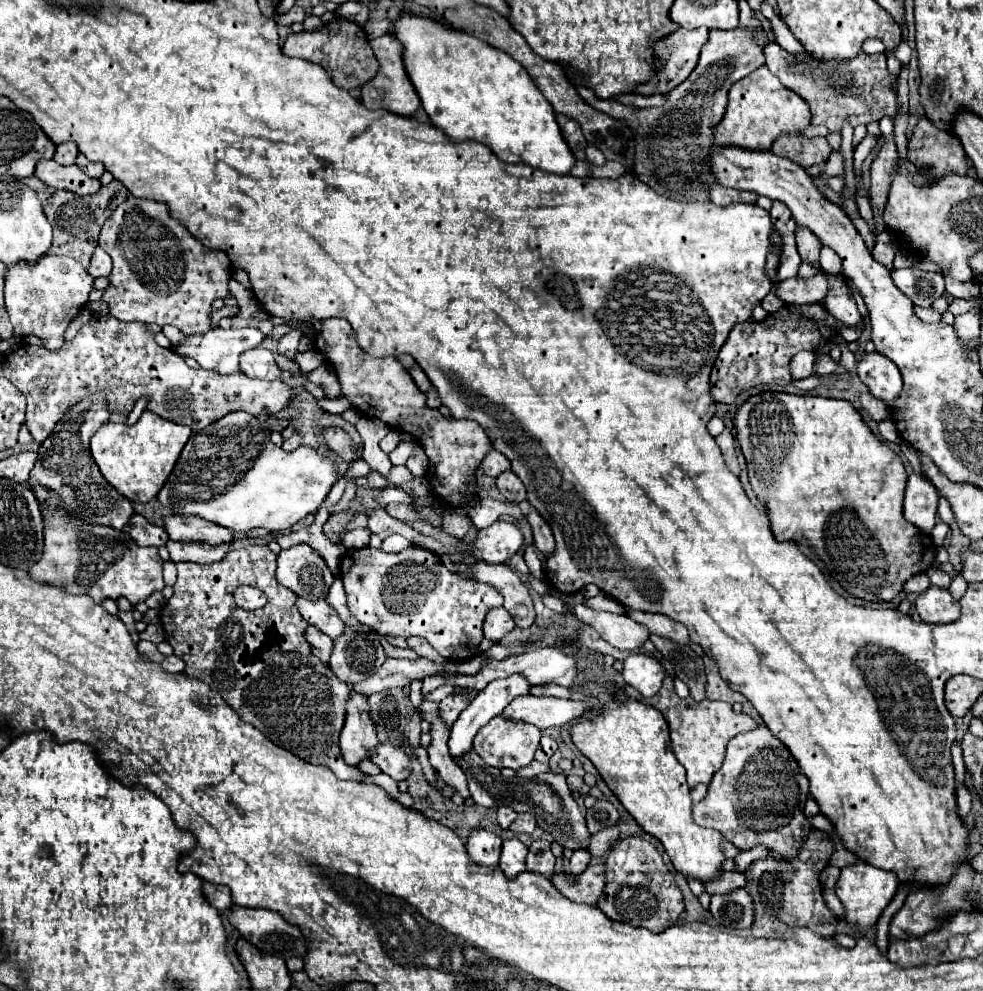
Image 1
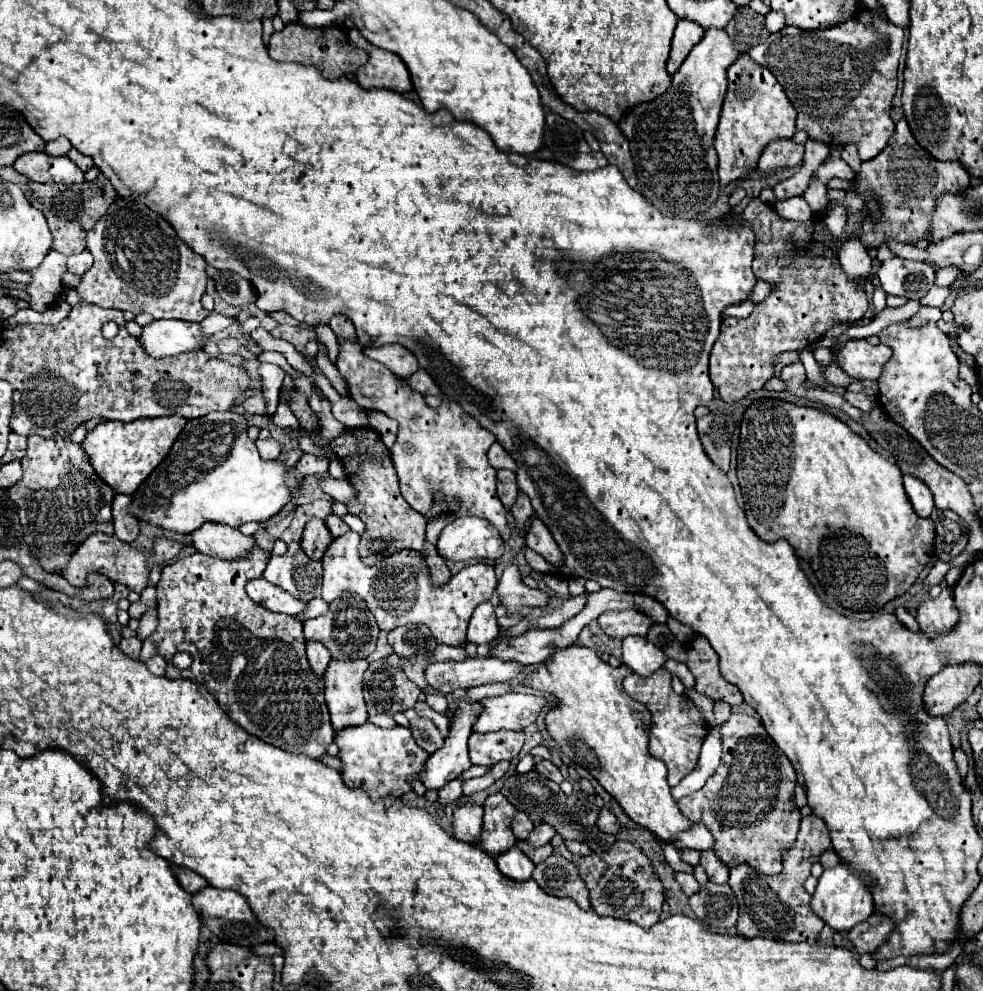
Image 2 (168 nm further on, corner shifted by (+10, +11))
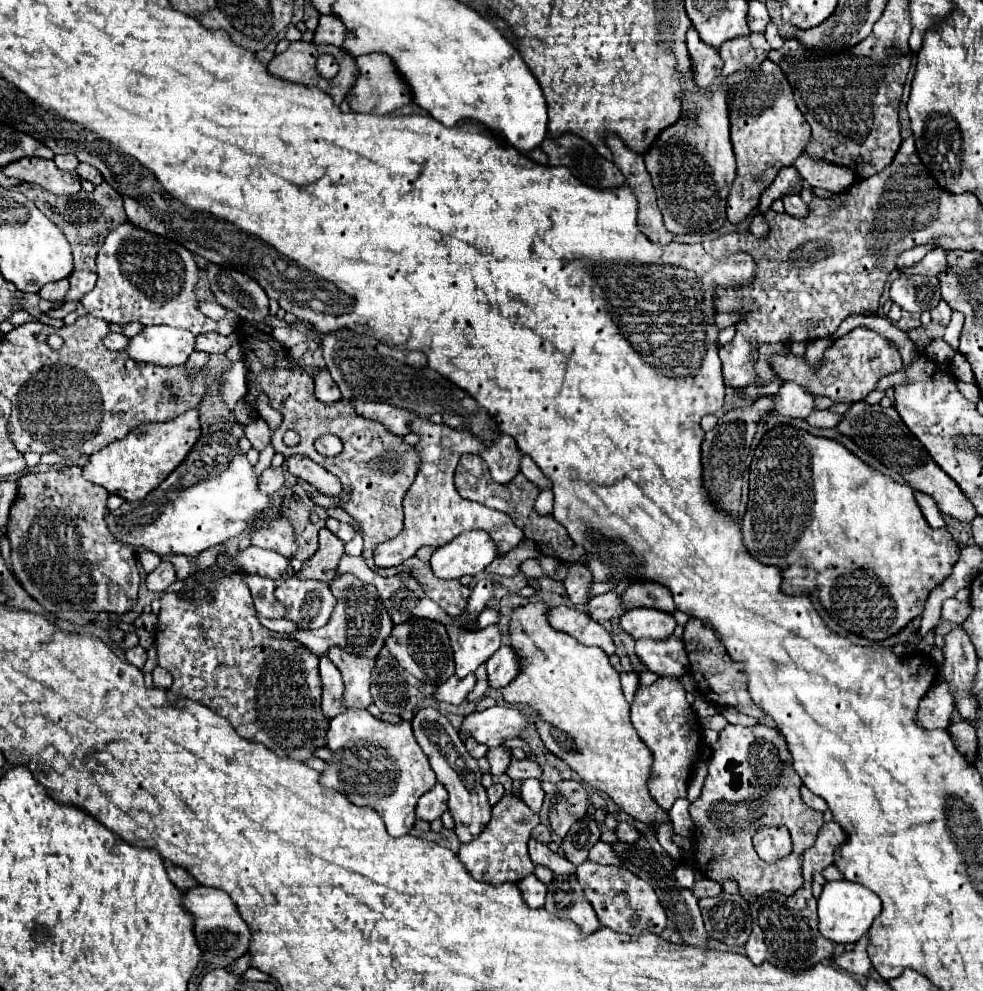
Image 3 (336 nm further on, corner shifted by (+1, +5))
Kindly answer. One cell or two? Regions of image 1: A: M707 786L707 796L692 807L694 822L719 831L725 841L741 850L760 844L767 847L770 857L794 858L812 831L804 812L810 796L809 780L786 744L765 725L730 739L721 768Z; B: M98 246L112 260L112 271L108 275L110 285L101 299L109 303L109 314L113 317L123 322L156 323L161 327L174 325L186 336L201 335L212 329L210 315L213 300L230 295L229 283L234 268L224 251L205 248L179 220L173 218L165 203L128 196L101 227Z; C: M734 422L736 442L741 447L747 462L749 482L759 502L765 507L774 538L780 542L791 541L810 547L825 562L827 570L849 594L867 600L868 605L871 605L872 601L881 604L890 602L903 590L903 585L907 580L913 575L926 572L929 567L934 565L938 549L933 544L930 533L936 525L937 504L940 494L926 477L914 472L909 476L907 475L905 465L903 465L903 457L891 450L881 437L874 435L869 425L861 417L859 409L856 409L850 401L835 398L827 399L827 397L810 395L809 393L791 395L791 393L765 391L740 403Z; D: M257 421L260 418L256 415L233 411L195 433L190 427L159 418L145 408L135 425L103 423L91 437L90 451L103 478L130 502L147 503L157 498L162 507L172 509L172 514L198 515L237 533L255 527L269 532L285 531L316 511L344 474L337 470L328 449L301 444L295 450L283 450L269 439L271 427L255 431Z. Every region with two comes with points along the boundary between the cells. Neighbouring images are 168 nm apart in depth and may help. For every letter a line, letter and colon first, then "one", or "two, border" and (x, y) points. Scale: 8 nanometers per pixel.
A: one
B: one
C: two, border (908, 476), (903, 492), (902, 515), (923, 532), (929, 534)
D: two, border (192, 432), (174, 465), (156, 497)

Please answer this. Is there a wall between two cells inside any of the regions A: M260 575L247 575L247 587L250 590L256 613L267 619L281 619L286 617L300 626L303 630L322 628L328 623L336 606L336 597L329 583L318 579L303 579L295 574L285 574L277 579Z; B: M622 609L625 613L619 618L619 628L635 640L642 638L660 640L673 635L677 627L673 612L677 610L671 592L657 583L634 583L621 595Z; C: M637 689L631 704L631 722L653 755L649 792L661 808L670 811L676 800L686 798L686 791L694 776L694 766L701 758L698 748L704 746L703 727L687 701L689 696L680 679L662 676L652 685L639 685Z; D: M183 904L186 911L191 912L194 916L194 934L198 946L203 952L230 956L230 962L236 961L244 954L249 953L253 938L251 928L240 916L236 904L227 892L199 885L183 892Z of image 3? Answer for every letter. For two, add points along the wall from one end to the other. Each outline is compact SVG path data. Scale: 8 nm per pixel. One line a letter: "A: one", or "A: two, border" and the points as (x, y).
A: two, border (276, 586), (273, 593), (284, 606), (285, 616)
B: two, border (625, 611), (634, 607), (649, 607), (672, 614)
C: one
D: one

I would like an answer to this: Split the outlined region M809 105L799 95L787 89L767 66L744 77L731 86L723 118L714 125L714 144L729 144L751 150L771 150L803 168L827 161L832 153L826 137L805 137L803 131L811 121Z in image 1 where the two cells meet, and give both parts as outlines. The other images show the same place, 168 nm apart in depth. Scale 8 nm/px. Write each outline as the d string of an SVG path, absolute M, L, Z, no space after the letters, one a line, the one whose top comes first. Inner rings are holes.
M761 66L731 86L725 114L714 125L714 144L770 150L777 136L784 133L803 133L809 126L811 117L809 105L799 95L787 89L767 66Z
M784 133L777 136L770 150L778 157L785 157L803 168L827 161L832 153L826 137L805 137L803 133Z

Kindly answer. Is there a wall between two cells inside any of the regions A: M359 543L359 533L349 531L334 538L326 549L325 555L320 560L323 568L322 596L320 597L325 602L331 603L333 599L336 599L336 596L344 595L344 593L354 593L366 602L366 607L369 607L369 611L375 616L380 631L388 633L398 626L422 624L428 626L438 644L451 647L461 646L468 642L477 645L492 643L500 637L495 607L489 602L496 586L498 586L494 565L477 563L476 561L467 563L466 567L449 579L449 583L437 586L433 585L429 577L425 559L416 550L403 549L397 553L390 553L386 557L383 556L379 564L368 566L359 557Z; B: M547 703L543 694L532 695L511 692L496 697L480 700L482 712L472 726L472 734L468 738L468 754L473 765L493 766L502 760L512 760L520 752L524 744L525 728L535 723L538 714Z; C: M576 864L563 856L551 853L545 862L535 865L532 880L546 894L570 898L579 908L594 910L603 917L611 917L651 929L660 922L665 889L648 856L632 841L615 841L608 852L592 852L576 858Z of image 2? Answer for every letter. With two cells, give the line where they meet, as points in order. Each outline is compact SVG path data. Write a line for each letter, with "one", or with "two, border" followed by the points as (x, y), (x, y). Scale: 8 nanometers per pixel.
A: two, border (488, 601), (483, 601), (472, 612), (466, 627), (465, 642)
B: two, border (472, 731), (476, 730), (481, 733), (498, 729), (522, 731)
C: two, border (576, 864), (577, 874), (583, 880), (588, 890), (588, 900), (592, 908)

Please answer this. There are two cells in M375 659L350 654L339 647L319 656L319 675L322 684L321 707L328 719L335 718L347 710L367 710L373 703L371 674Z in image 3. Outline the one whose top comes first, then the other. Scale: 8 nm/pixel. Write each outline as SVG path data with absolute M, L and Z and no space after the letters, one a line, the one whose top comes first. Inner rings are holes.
M339 647L327 652L340 670L343 680L343 707L347 710L367 710L373 703L371 674L375 659L350 654Z
M327 654L319 656L319 675L322 684L321 707L328 719L345 712L343 707L343 680L340 670Z

